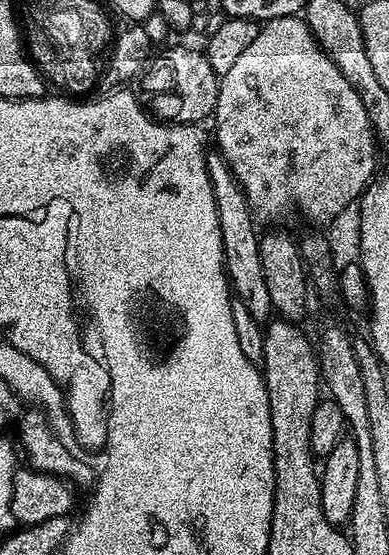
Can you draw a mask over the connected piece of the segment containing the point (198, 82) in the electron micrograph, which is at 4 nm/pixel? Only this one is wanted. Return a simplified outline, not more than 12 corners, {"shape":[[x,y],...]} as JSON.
{"shape":[[204,51],[152,57],[140,77],[158,121],[200,125],[219,77]]}

